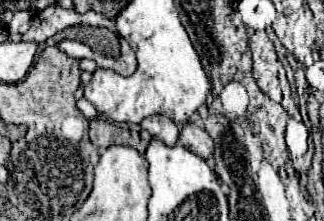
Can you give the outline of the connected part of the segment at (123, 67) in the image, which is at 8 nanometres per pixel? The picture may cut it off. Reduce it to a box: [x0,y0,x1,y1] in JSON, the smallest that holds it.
[92,38,136,76]

